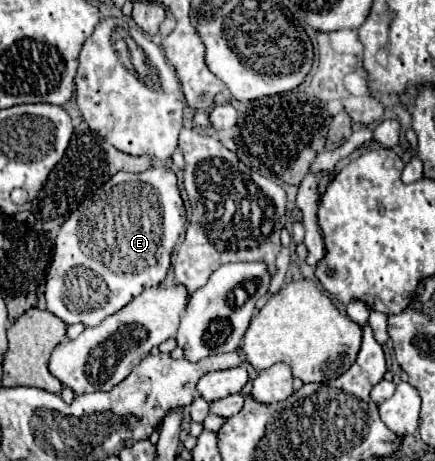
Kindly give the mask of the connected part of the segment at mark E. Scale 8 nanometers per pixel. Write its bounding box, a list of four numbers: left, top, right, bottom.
[46,166,186,326]

